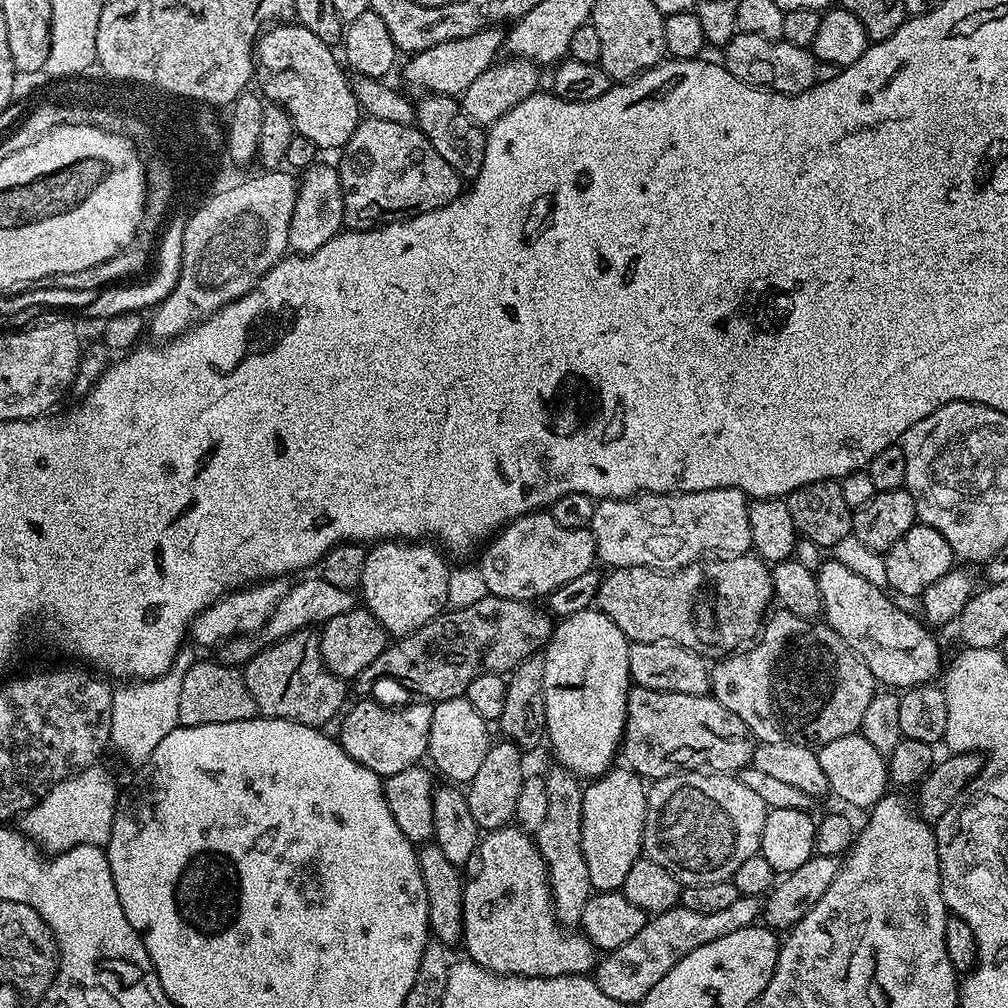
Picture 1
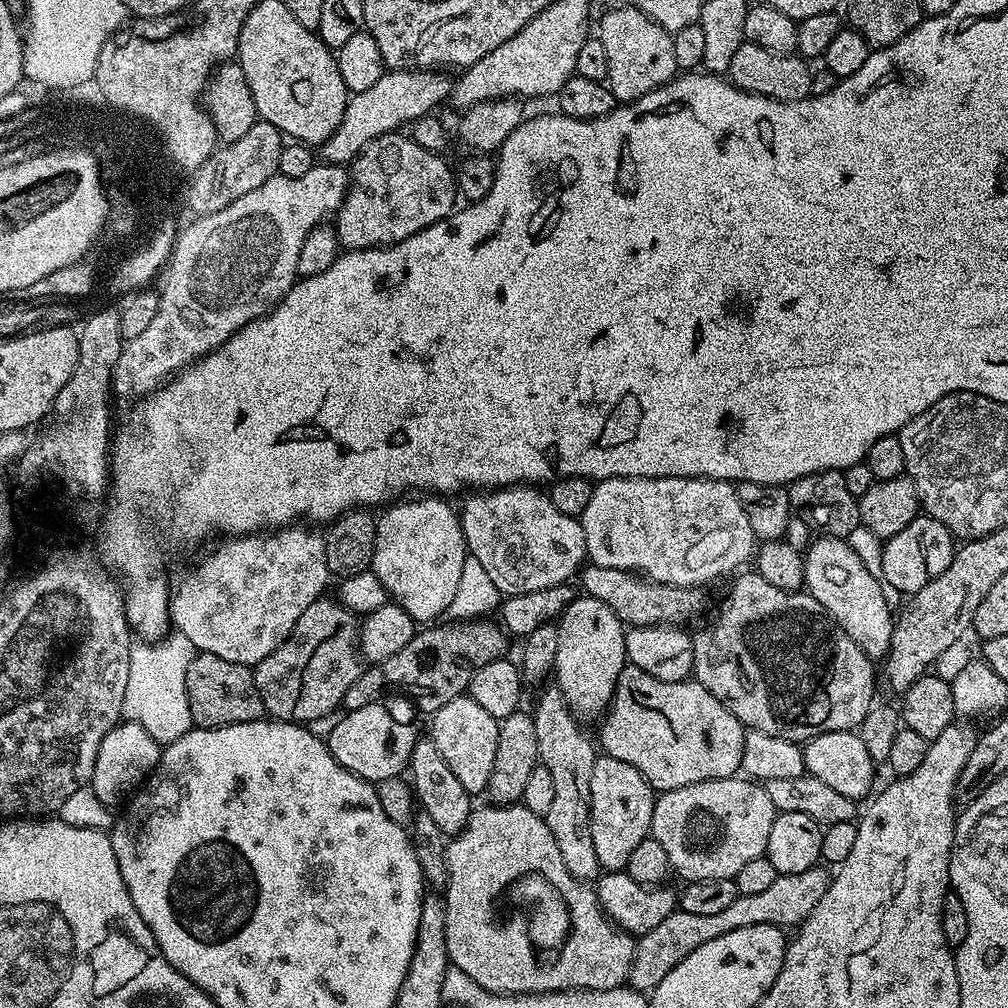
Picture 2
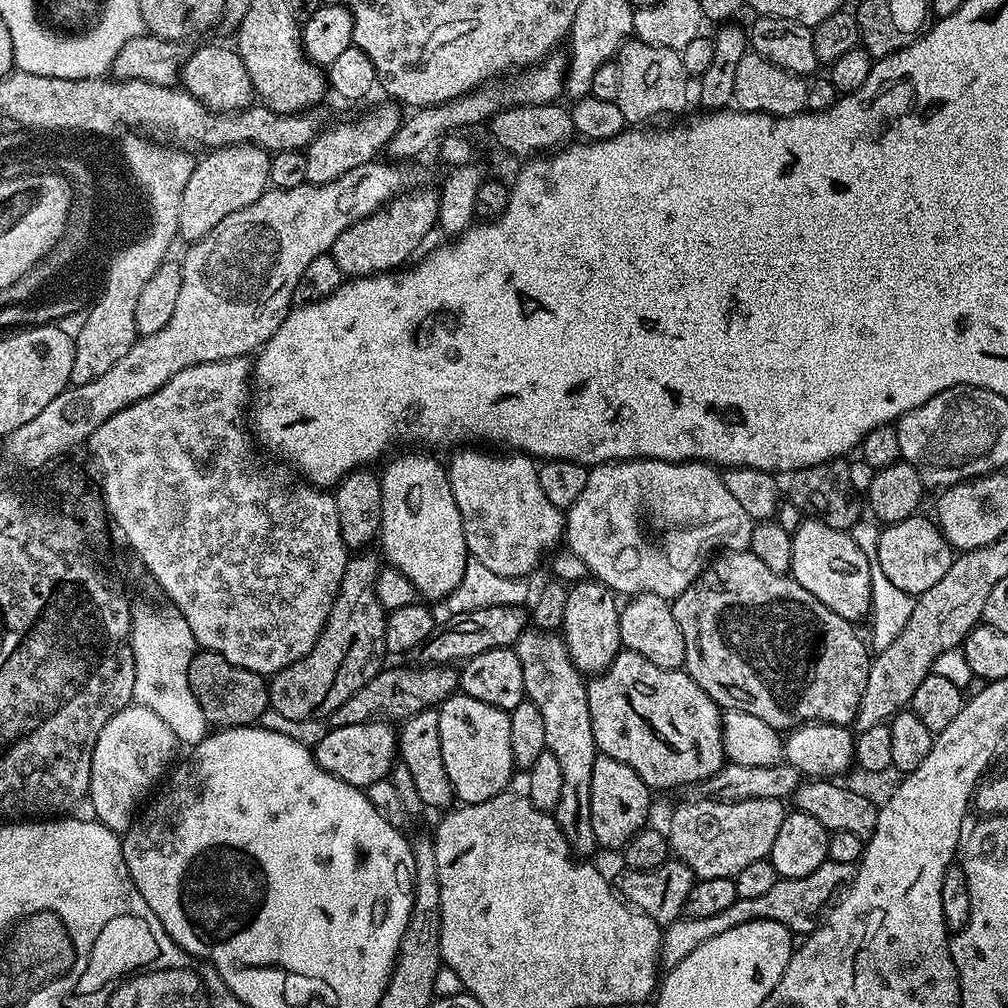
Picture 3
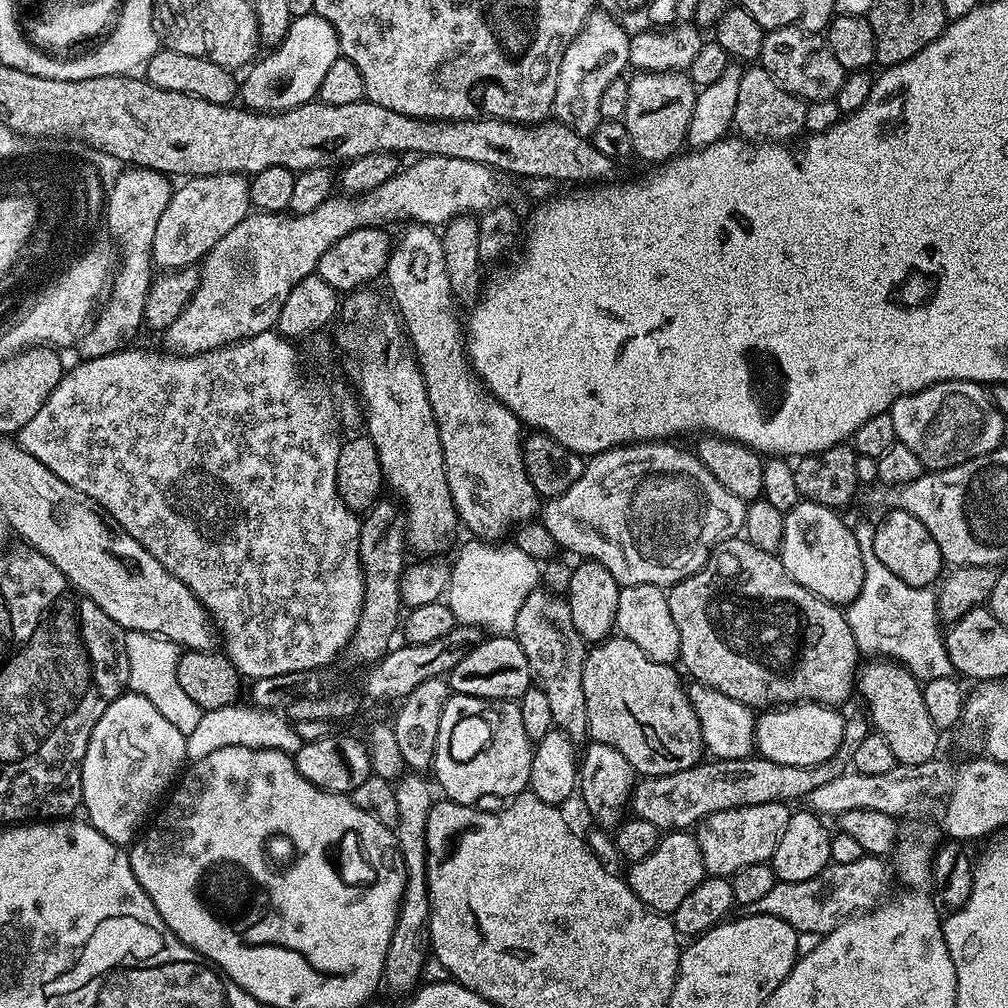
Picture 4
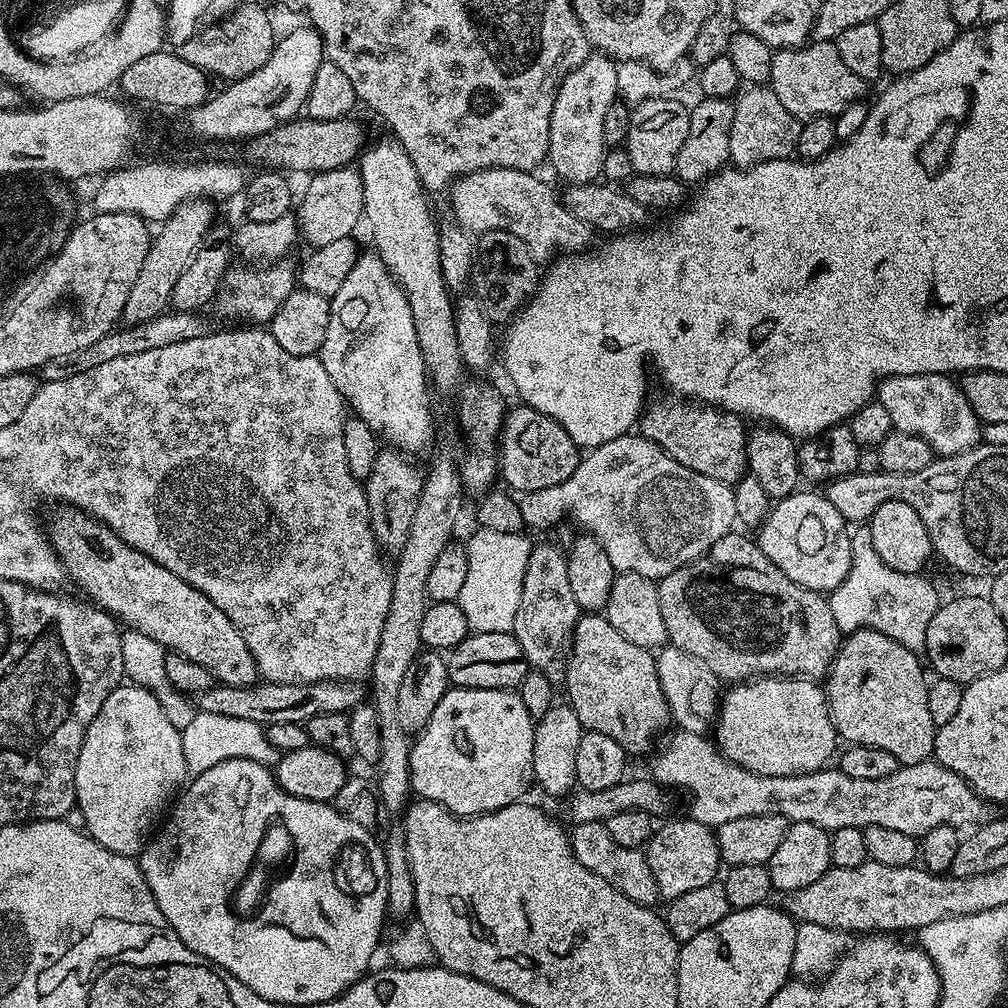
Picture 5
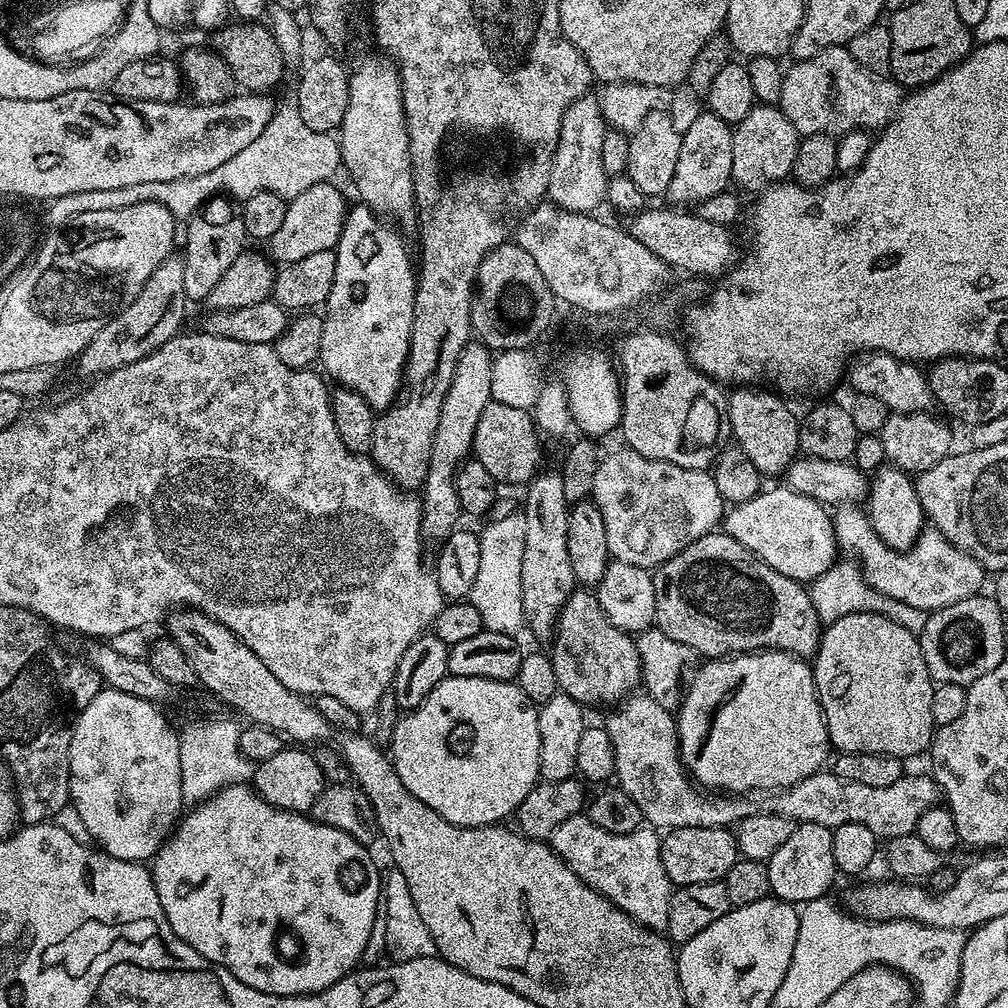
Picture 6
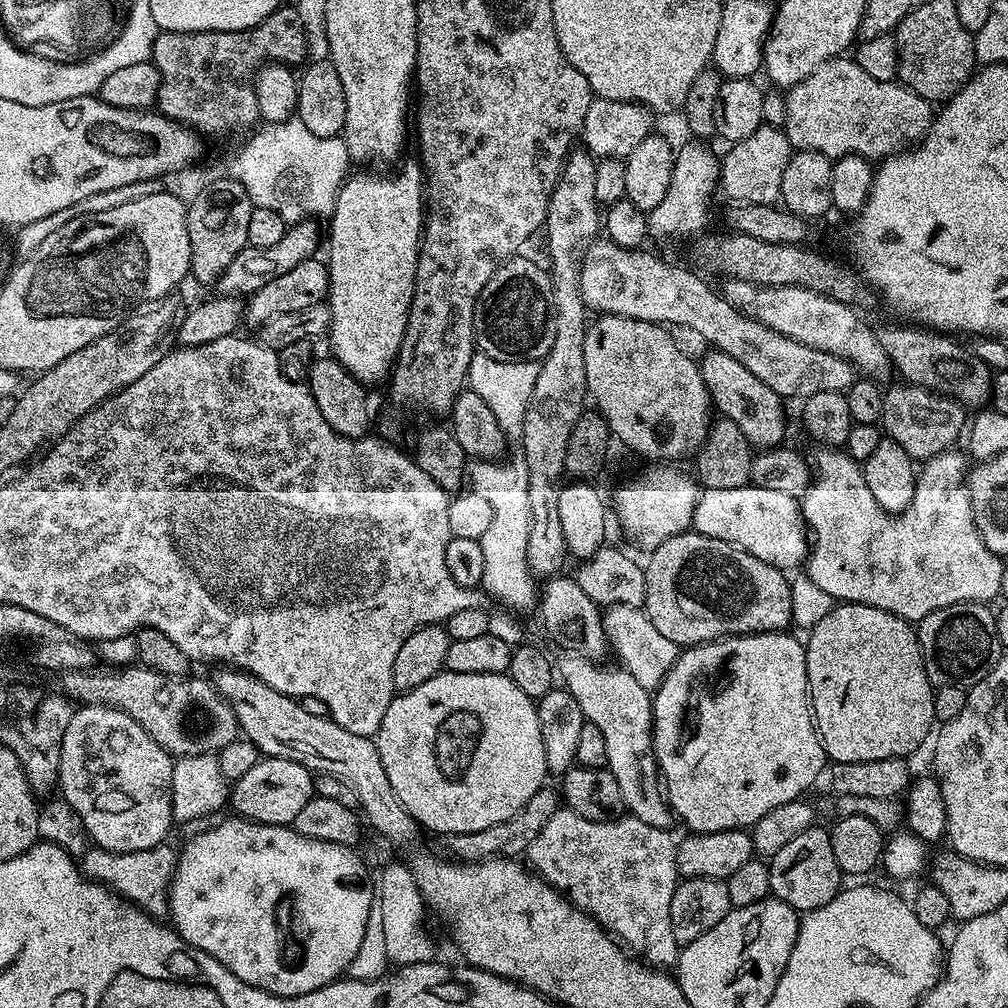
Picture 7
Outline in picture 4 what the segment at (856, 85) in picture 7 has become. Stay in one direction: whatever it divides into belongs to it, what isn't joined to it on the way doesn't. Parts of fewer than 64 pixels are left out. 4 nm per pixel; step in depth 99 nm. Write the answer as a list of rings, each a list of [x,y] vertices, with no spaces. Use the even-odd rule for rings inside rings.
[[[774,28],[765,31],[762,50],[760,51],[759,67],[767,72],[790,94],[800,97],[805,102],[813,100],[831,100],[844,85],[846,70],[838,58],[834,58],[834,50],[830,50],[827,39],[823,35],[805,32],[803,28]]]

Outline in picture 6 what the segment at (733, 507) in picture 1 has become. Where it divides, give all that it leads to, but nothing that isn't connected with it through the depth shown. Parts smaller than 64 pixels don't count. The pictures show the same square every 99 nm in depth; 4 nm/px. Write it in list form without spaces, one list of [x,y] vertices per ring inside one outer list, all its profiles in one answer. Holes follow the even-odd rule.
[[[620,446],[617,452],[612,452],[599,461],[593,476],[590,499],[598,506],[598,510],[602,510],[602,522],[606,522],[609,557],[649,570],[659,568],[670,558],[674,558],[674,554],[698,542],[698,538],[717,531],[726,511],[725,500],[718,492],[711,471],[690,470],[674,466],[670,462],[651,460],[627,446]]]

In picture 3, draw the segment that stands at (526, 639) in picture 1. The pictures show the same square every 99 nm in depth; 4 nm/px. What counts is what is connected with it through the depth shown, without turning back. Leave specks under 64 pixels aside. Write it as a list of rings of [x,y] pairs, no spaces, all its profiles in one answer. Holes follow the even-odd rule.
[[[407,666],[408,668],[388,668],[385,667],[374,678],[370,678],[370,682],[366,682],[366,686],[362,686],[362,690],[354,690],[354,694],[350,694],[350,698],[346,698],[346,702],[342,702],[342,706],[338,706],[338,710],[334,710],[326,717],[328,728],[337,728],[338,726],[354,726],[361,724],[367,720],[388,720],[400,722],[409,716],[418,714],[427,708],[436,708],[444,703],[449,696],[453,695],[458,688],[458,672],[452,666]]]

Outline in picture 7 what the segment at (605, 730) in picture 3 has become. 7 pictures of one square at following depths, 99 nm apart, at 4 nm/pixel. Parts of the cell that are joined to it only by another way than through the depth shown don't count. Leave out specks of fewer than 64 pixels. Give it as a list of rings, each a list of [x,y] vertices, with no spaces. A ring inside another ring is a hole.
[[[557,574],[543,581],[538,592],[540,620],[549,636],[569,653],[585,656],[587,660],[603,661],[604,651],[609,651],[604,633],[601,605],[596,604],[578,586],[575,578],[568,574]]]

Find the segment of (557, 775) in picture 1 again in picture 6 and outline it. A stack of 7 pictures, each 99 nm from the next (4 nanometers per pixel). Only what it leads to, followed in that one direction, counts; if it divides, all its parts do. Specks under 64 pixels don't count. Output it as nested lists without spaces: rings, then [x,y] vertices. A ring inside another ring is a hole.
[[[541,470],[528,481],[528,497],[522,500],[522,514],[526,518],[526,550],[522,550],[522,610],[525,625],[532,624],[536,636],[551,637],[556,619],[571,592],[577,591],[570,553],[566,550],[569,497],[562,492],[559,471]]]

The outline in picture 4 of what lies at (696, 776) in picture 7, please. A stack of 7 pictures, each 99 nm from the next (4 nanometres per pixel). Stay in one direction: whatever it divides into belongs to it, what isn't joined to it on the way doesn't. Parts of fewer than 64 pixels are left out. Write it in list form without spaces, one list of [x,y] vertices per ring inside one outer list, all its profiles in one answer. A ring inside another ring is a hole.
[[[790,704],[761,711],[756,719],[755,751],[770,762],[782,762],[782,766],[814,766],[818,762],[826,762],[838,750],[838,742],[842,742],[845,713],[826,704]]]

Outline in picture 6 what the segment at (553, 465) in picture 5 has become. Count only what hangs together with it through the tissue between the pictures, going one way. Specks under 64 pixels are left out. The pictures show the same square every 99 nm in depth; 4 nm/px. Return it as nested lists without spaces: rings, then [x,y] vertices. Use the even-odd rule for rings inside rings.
[[[492,399],[486,410],[482,410],[482,416],[478,418],[471,455],[478,462],[482,462],[482,466],[486,466],[486,470],[490,470],[492,477],[501,485],[524,486],[541,471],[540,440],[542,441],[541,433],[532,421],[529,409],[506,406]]]

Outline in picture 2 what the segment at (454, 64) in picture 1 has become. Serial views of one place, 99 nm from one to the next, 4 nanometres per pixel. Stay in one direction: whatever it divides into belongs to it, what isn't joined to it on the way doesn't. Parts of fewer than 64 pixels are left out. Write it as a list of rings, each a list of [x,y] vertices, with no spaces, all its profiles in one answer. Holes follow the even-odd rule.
[[[386,70],[374,82],[374,86],[369,86],[364,91],[353,93],[348,100],[346,113],[343,114],[342,122],[339,123],[338,130],[324,141],[320,146],[321,157],[327,163],[348,164],[355,159],[357,153],[369,144],[374,138],[384,136],[388,132],[403,129],[413,120],[420,116],[427,116],[434,108],[438,107],[443,100],[447,101],[452,94],[453,81],[447,80],[445,73],[440,70]]]

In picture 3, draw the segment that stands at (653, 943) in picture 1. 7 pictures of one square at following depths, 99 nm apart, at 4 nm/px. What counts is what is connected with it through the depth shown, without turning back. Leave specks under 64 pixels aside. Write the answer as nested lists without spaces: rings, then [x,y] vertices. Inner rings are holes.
[[[827,859],[822,866],[818,866],[818,870],[814,870],[814,874],[789,880],[778,878],[767,894],[761,894],[758,898],[737,899],[729,908],[710,918],[684,916],[674,920],[663,929],[660,938],[660,964],[665,969],[678,966],[678,962],[682,962],[686,954],[698,950],[702,942],[710,942],[710,938],[718,938],[718,934],[726,934],[726,930],[734,930],[734,926],[742,926],[742,922],[773,920],[786,926],[794,934],[812,932],[825,915],[826,909],[833,903],[834,897],[851,881],[853,875],[853,865]]]

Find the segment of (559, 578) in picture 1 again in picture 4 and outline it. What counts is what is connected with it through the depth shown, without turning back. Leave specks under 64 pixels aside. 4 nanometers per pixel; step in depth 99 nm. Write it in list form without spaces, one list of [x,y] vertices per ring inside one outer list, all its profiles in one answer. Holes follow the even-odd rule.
[[[415,222],[407,227],[400,237],[395,237],[388,256],[388,288],[396,299],[395,311],[410,337],[410,347],[424,375],[430,406],[436,411],[438,438],[442,438],[442,458],[446,462],[446,482],[450,486],[450,498],[456,507],[459,523],[463,527],[465,524],[477,540],[500,542],[507,537],[504,536],[507,532],[509,535],[513,531],[515,525],[531,521],[535,517],[532,515],[535,512],[537,515],[542,508],[541,497],[537,496],[524,469],[522,425],[501,400],[495,400],[492,393],[482,387],[472,371],[461,321],[459,324],[452,313],[454,297],[450,290],[450,278],[446,274],[446,254],[442,254],[440,232],[435,227]]]

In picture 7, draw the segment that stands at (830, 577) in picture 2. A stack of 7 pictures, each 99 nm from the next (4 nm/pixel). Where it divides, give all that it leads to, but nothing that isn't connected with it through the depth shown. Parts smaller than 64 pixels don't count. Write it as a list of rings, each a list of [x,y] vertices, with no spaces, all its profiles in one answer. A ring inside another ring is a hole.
[[[751,486],[726,490],[704,488],[696,503],[692,528],[706,538],[730,542],[730,546],[746,550],[746,554],[754,554],[754,558],[781,570],[799,569],[810,551],[810,533],[800,515],[799,499],[779,490]]]

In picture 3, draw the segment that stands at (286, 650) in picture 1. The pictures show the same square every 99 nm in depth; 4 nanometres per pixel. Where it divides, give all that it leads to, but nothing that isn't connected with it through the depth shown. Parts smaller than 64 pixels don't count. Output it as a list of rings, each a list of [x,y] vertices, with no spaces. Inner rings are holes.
[[[364,550],[349,555],[332,612],[315,646],[298,658],[298,662],[286,666],[268,680],[270,708],[283,717],[326,718],[338,710],[354,690],[362,690],[362,686],[382,670],[380,655],[386,652],[384,632],[388,628],[388,617],[376,597],[376,576],[380,573],[382,560],[373,552]]]

